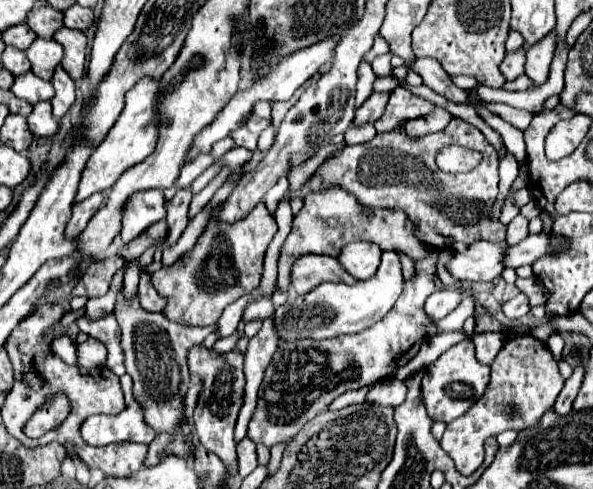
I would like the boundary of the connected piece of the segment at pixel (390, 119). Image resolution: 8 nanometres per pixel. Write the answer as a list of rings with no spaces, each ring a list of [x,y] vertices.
[[[398,86],[392,94],[390,94],[390,102],[386,106],[386,112],[376,120],[376,130],[378,132],[388,132],[392,128],[396,128],[402,120],[414,120],[420,118],[424,114],[428,114],[434,108],[432,102],[414,96],[410,90]]]

